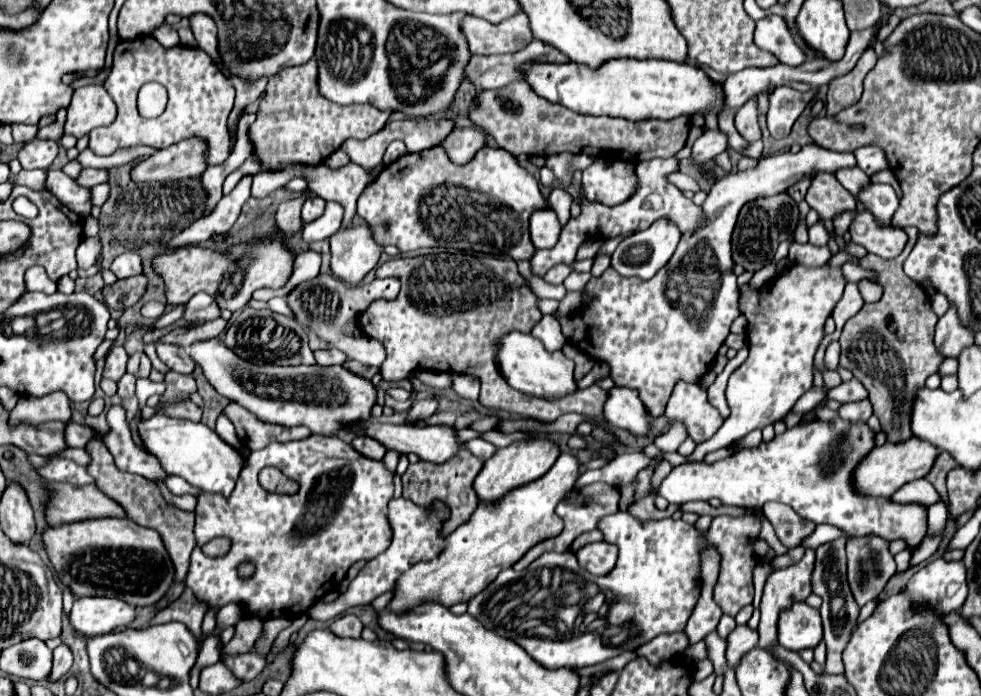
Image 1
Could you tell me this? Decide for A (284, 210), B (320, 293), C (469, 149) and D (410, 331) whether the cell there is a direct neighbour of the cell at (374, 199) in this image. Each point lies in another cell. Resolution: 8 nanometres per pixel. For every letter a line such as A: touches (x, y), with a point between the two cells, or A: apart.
A: apart
B: apart
C: touches (454, 160)
D: touches (481, 254)

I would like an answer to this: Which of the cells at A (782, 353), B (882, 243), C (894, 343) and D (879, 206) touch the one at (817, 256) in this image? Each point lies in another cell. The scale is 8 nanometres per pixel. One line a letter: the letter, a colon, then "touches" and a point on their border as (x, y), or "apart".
A: touches (808, 266)
B: apart
C: apart
D: apart

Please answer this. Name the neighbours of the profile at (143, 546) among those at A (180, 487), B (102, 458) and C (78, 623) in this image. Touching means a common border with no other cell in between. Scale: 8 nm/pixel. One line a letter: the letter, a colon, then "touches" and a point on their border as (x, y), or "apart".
A: apart
B: touches (162, 541)
C: touches (107, 596)

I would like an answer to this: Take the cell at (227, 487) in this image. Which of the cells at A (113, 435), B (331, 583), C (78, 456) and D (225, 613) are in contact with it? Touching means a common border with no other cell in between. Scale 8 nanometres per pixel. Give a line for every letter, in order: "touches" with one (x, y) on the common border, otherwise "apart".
A: touches (158, 460)
B: touches (234, 486)
C: apart
D: apart

